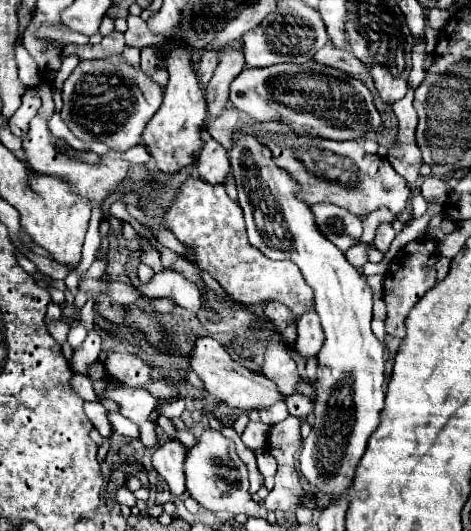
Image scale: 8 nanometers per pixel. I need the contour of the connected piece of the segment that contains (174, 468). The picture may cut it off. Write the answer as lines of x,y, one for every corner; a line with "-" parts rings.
168,440
160,444
152,454
152,468
168,482
170,492
174,496
182,496
186,492
184,474
182,474
184,456
186,456
186,446
176,440

